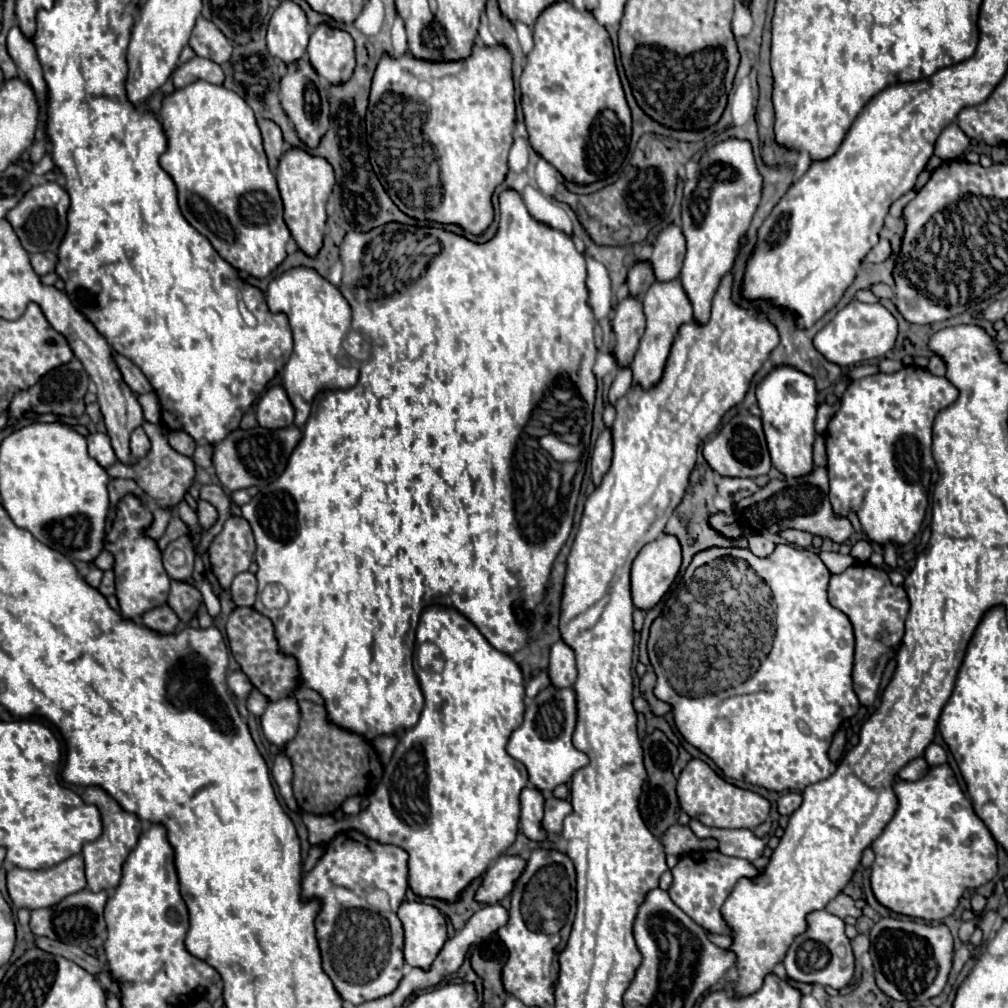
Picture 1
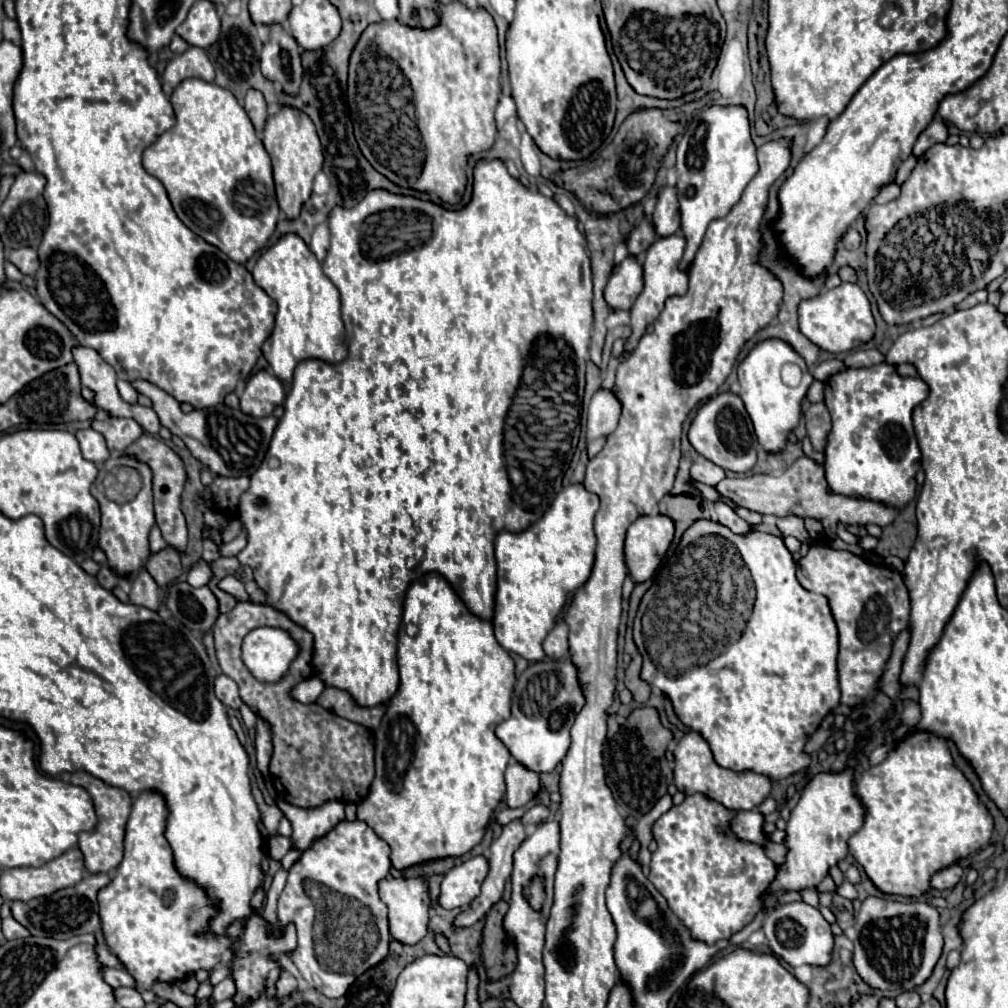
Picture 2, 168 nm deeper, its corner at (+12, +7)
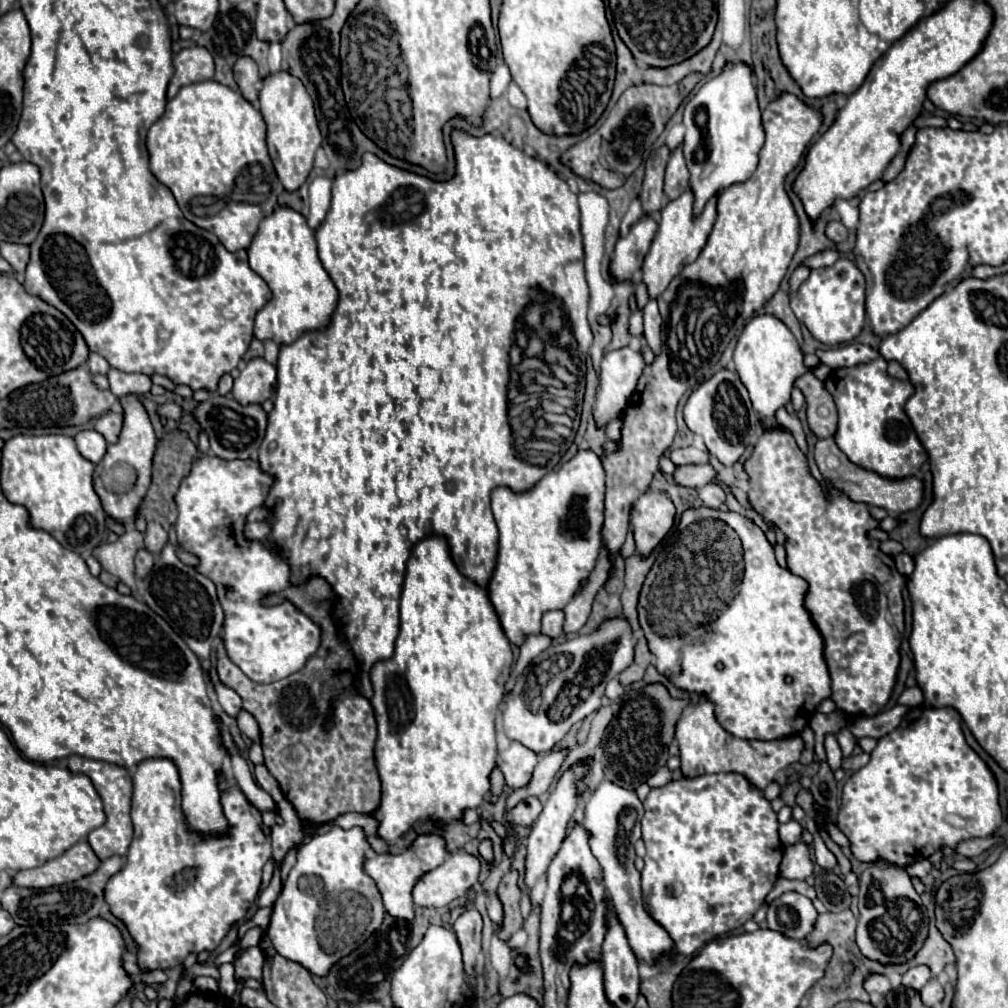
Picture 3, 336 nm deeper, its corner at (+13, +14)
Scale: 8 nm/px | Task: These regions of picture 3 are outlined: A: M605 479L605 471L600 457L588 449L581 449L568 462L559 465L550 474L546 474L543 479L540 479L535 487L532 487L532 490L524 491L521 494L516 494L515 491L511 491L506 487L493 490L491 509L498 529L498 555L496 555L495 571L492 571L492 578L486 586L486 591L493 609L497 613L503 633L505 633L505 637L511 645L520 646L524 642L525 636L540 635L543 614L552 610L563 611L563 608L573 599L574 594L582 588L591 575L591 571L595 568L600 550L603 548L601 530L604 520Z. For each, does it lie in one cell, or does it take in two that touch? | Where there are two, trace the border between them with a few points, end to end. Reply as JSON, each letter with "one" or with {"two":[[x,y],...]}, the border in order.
{"A":"one"}

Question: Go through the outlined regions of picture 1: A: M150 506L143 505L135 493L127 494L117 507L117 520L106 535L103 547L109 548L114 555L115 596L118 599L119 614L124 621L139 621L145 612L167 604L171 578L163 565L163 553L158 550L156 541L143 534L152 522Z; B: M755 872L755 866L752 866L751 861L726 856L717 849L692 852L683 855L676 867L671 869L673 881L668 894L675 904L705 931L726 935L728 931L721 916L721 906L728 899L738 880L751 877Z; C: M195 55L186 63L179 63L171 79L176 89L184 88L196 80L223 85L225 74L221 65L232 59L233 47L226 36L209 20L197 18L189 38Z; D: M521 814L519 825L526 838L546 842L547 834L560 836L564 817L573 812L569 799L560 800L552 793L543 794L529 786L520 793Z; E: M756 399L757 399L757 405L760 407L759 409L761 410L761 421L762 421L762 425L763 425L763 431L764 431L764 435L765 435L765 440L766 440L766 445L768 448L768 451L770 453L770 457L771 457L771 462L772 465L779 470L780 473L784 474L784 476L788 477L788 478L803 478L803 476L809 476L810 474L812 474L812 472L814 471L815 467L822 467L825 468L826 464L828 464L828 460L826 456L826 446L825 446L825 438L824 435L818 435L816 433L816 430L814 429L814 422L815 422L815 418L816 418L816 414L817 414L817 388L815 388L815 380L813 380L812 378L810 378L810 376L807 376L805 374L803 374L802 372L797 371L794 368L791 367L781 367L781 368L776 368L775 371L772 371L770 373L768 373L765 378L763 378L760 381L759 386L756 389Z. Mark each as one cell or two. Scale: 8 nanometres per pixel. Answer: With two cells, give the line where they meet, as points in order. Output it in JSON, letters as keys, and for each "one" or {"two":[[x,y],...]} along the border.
{"A":"one","B":"one","C":{"two":[[194,55],[211,59],[220,65]]},"D":{"two":[[544,794],[541,825],[547,833]]},"E":{"two":[[819,435],[813,443],[813,464],[815,466]]}}

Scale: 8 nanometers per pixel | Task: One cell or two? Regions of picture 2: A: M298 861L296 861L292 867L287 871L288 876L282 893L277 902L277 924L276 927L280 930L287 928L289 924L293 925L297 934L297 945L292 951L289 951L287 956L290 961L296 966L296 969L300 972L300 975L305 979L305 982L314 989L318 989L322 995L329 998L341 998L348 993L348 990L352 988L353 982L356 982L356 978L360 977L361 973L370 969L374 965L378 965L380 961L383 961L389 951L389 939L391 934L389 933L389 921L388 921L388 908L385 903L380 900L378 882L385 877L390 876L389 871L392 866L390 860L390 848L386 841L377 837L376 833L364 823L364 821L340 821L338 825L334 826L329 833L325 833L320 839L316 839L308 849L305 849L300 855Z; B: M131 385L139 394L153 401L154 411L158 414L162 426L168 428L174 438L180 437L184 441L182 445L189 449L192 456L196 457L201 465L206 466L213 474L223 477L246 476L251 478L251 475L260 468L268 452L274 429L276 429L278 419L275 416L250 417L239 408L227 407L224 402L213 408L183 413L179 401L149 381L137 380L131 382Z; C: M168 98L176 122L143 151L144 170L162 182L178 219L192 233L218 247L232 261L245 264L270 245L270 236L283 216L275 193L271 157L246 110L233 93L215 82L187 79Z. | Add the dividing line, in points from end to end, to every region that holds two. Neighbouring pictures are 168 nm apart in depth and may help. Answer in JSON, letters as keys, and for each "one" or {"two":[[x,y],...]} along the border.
{"A":"one","B":"one","C":"one"}

